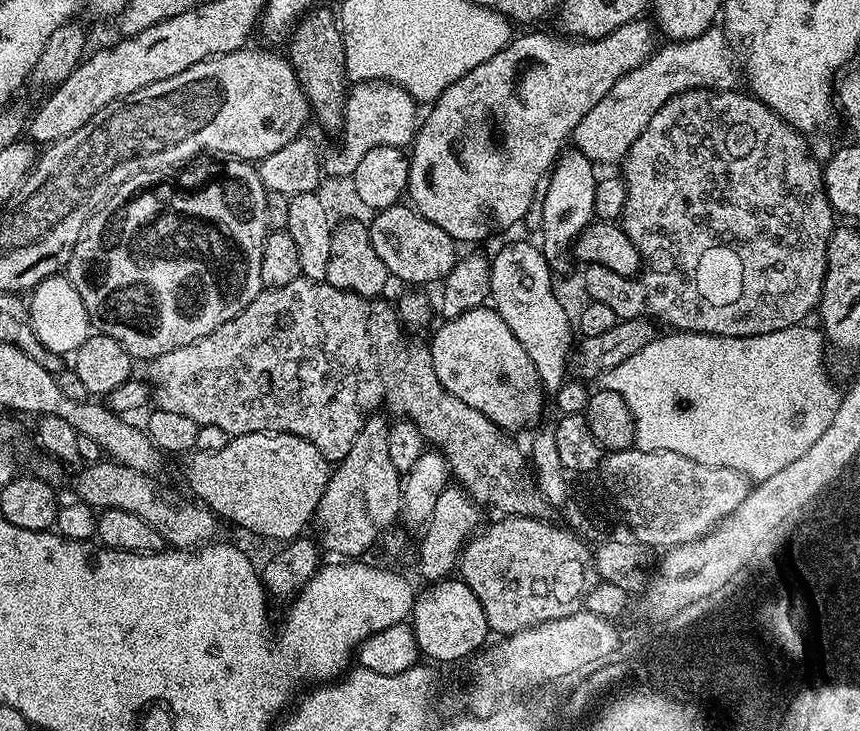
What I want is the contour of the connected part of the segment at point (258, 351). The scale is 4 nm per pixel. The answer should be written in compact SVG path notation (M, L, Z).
M301 275L294 282L287 283L286 286L264 288L254 298L254 302L250 302L250 306L246 306L237 316L230 318L230 322L222 322L222 326L218 326L218 330L210 330L210 334L206 334L186 346L178 346L166 354L153 358L147 365L148 377L146 380L150 385L150 396L156 408L171 410L173 414L186 414L186 418L194 418L194 422L198 422L200 426L218 426L218 430L226 430L229 437L245 436L255 432L288 432L292 436L297 436L314 446L318 446L318 450L329 462L338 462L346 454L350 454L354 440L358 438L364 423L379 409L376 407L384 400L385 406L393 412L394 417L409 420L424 435L425 441L433 449L439 451L448 464L455 483L463 488L477 504L481 506L489 504L490 507L500 511L497 513L509 516L547 517L550 505L539 492L536 476L525 449L520 449L508 437L511 435L494 422L490 422L490 418L486 418L486 414L474 410L474 406L466 406L466 402L462 402L462 398L458 398L450 390L446 390L446 386L442 386L442 382L438 382L438 374L434 374L431 347L425 341L423 344L420 340L411 340L410 337L404 336L404 332L406 333L406 328L401 321L399 311L393 305L391 308L384 301L384 298L359 296L353 292L335 288L323 280L308 280Z

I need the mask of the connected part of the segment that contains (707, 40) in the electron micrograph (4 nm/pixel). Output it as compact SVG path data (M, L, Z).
M713 26L705 30L698 38L685 42L676 42L672 48L655 51L633 72L628 72L608 91L578 122L572 131L571 143L575 151L582 153L586 159L600 164L612 164L623 161L634 142L646 130L654 114L679 92L688 92L692 88L709 90L728 90L733 87L736 76L732 73L732 56L728 53L729 37L725 29Z

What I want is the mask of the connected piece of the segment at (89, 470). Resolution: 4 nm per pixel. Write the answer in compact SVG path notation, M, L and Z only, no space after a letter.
M111 458L101 459L99 464L89 464L83 469L85 472L76 480L75 495L89 504L91 508L103 510L117 508L118 510L130 510L132 514L138 514L158 534L162 534L165 545L181 550L191 550L197 546L203 546L213 539L216 532L217 517L211 508L194 504L171 504L162 493L156 489L156 484L151 475L138 472L128 466L117 464Z

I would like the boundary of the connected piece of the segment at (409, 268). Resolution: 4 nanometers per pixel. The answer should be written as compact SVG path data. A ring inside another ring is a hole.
M404 202L389 208L379 209L371 217L370 231L374 251L378 253L378 258L382 258L389 277L396 279L397 276L398 279L405 280L408 286L424 286L420 284L432 284L435 280L436 283L443 281L444 277L450 274L450 270L458 259L458 251L456 252L456 248L458 248L457 241L453 240L450 234L446 234L446 230L442 230L442 226L434 226L434 222L422 218L420 212Z

